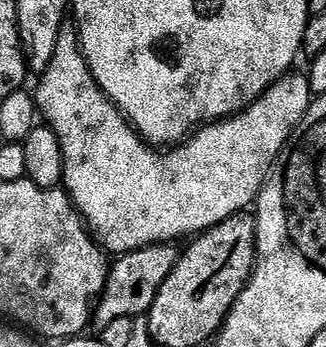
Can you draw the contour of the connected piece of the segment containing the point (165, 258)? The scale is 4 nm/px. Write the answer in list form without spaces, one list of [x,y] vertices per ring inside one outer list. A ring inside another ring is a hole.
[[[160,244],[154,248],[142,248],[136,252],[124,252],[119,260],[110,265],[107,273],[107,285],[93,309],[93,324],[96,329],[103,329],[117,322],[117,318],[139,318],[150,313],[153,302],[165,286],[165,278],[169,278],[175,269],[181,252],[175,244]]]

